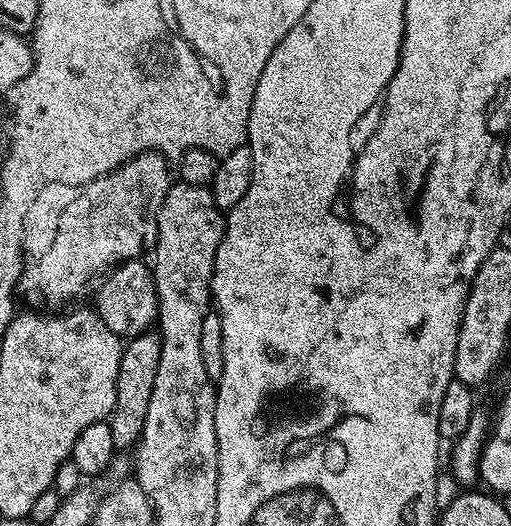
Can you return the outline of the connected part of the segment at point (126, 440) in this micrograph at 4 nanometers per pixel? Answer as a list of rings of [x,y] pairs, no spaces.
[[[154,331],[142,332],[124,343],[121,366],[117,370],[117,398],[107,420],[109,430],[113,430],[113,446],[117,450],[134,449],[139,443],[139,435],[145,430],[149,398],[153,398],[153,381],[157,378],[157,362],[161,362],[161,342]]]

